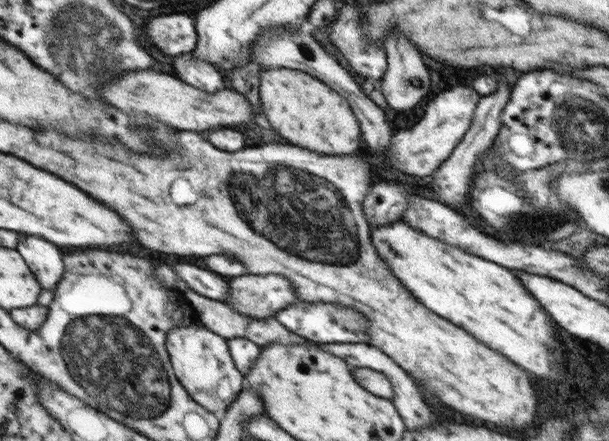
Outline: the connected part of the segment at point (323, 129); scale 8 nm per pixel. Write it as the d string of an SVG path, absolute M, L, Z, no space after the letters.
M268 69L268 71L264 71L260 75L260 105L262 105L262 113L266 115L272 129L278 135L282 135L286 141L290 141L292 145L306 147L316 153L332 155L352 153L358 145L359 123L350 113L348 103L338 93L328 89L324 83L310 77L310 74L297 69Z

